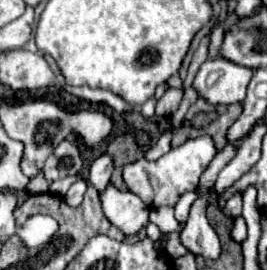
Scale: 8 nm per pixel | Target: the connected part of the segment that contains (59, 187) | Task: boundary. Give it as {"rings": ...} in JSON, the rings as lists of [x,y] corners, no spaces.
{"rings":[[[70,175],[70,177],[64,177],[64,179],[60,179],[60,181],[54,181],[54,183],[50,185],[50,191],[52,191],[54,195],[60,195],[60,197],[62,197],[76,179],[80,179],[80,175]]]}

